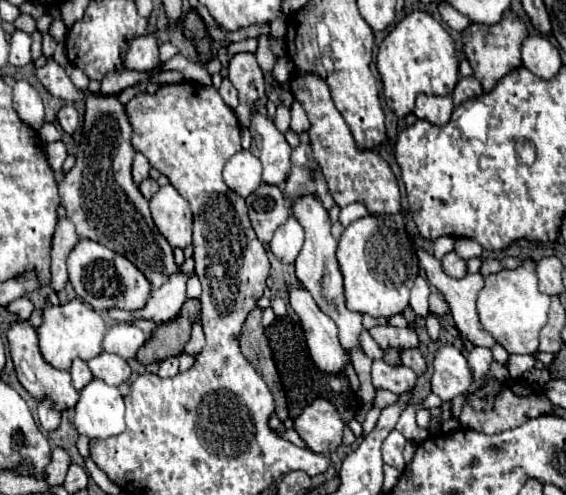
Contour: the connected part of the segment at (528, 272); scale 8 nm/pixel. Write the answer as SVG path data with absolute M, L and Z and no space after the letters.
M522 259L516 269L502 269L484 279L482 293L478 295L478 315L482 327L512 355L512 353L538 353L538 335L548 321L550 297L538 291L536 261Z

